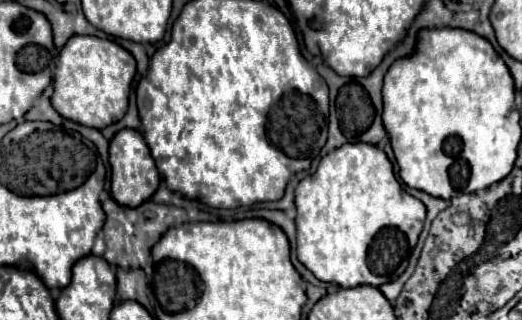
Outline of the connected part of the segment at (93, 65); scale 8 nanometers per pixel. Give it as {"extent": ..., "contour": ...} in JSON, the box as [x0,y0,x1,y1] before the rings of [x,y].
{"extent":[51,36,135,130],"contour":[[[73,36],[57,60],[51,104],[63,118],[103,130],[125,116],[135,72],[135,58],[117,42],[97,36]]]}

